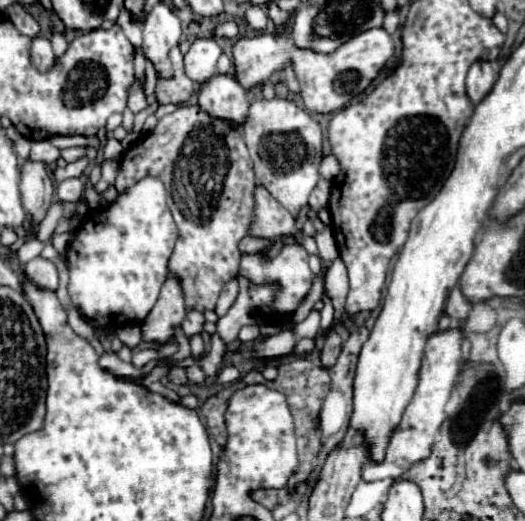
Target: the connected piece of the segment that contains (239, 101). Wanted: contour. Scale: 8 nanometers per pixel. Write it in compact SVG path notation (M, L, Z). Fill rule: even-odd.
M215 75L209 85L201 87L199 107L209 115L239 127L249 117L249 97L231 75Z

